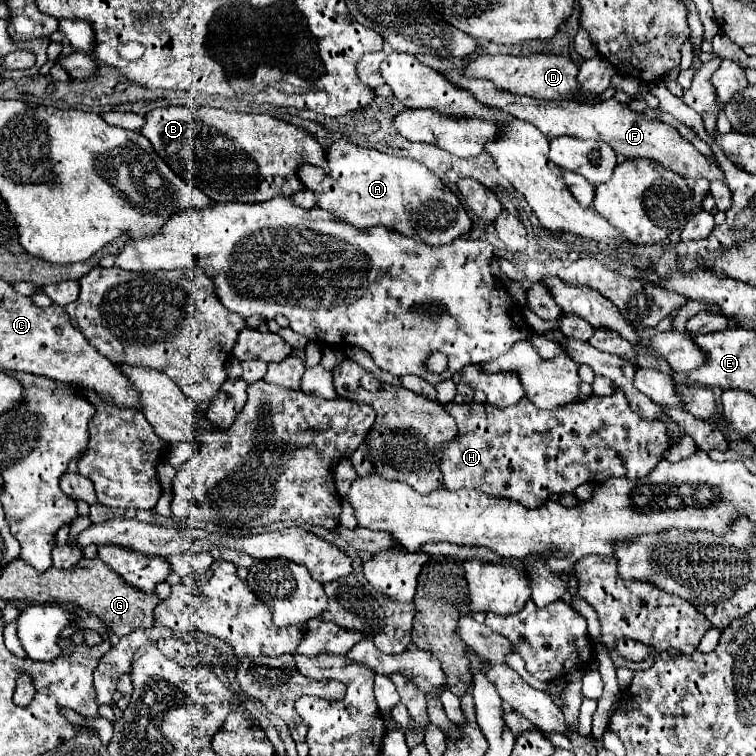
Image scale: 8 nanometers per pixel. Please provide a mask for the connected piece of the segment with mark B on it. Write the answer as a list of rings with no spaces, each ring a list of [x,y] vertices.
[[[163,107],[145,115],[141,133],[151,141],[155,151],[173,169],[175,175],[185,179],[191,187],[203,191],[215,203],[263,203],[279,195],[293,195],[305,185],[299,179],[303,165],[315,165],[327,169],[327,153],[311,133],[305,129],[261,113],[229,113],[211,107]]]

